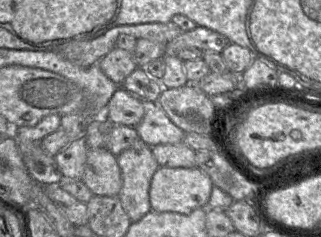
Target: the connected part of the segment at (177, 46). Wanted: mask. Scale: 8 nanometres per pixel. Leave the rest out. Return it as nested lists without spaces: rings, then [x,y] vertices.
[[[196,26],[193,30],[185,31],[165,44],[165,56],[177,56],[186,48],[198,48],[221,53],[229,44],[229,40],[220,33]]]

